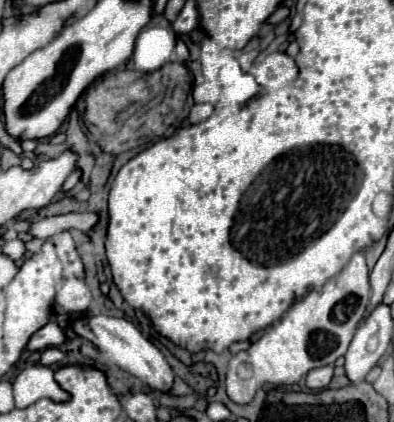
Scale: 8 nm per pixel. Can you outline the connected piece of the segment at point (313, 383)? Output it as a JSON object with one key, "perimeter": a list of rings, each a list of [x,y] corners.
{"perimeter":[[[326,365],[322,369],[312,369],[306,375],[306,385],[310,389],[324,389],[324,387],[328,387],[328,383],[332,379],[332,373],[334,373],[334,365]]]}

